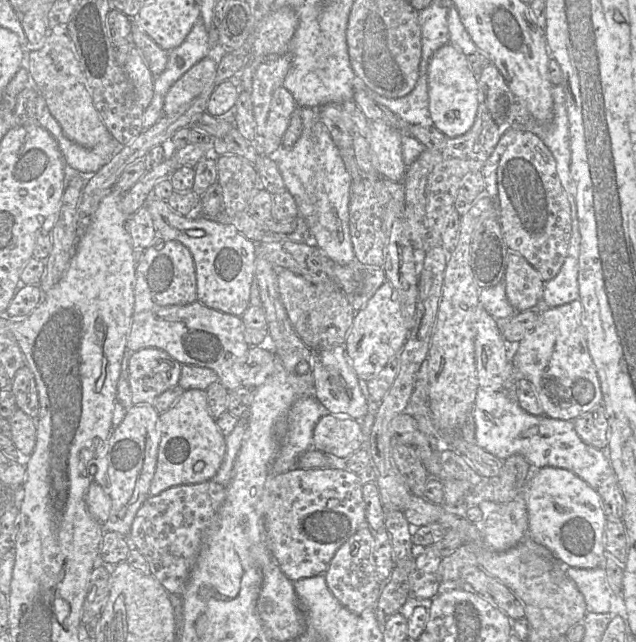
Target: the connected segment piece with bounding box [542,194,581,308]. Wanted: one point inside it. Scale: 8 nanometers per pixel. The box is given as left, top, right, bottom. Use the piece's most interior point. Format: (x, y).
(563, 289)

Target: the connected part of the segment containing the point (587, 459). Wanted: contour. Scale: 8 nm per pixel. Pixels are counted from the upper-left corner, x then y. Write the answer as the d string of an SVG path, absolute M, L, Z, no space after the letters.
M479 387L473 417L476 444L499 459L505 460L513 454L522 454L533 469L546 466L564 468L596 490L602 478L612 470L607 450L597 449L583 442L575 431L574 421L531 415L503 390Z

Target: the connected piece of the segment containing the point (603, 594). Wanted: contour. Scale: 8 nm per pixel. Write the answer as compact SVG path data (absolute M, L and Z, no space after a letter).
M564 566L567 575L584 596L589 613L607 613L611 609L612 589L603 566L591 569Z

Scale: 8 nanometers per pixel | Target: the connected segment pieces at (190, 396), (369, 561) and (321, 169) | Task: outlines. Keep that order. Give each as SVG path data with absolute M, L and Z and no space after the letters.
M184 390L171 408L159 414L158 431L157 464L149 488L151 496L173 486L209 481L215 476L225 457L226 442L208 410L205 390Z
M367 525L361 526L335 553L328 569L324 573L328 588L336 599L346 608L356 614L373 610L387 581L379 575L374 559L374 532Z
M309 107L299 109L303 122L301 137L289 148L281 145L269 157L277 163L286 190L295 199L299 215L308 223L311 241L333 261L349 264L355 260L349 229L352 179L317 110Z

